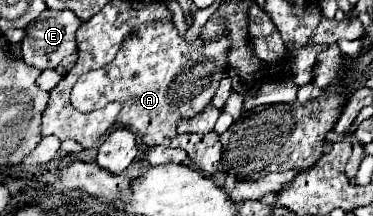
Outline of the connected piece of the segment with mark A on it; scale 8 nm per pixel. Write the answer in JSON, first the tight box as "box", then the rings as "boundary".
{"box":[72,19,234,147],"boundary":[[[158,19],[158,21],[142,23],[124,37],[120,51],[110,65],[98,69],[98,71],[88,71],[76,81],[76,85],[72,87],[72,105],[78,111],[94,111],[94,109],[104,107],[110,101],[118,101],[118,103],[122,103],[122,111],[118,113],[116,123],[112,127],[130,129],[148,147],[156,147],[156,145],[168,147],[170,139],[176,135],[178,121],[198,115],[202,111],[202,107],[212,103],[216,89],[222,81],[222,75],[230,67],[228,53],[232,47],[234,45],[230,39],[212,41],[212,39],[198,37],[194,43],[186,43],[184,37],[178,35],[178,29],[174,27],[172,21]]]}

